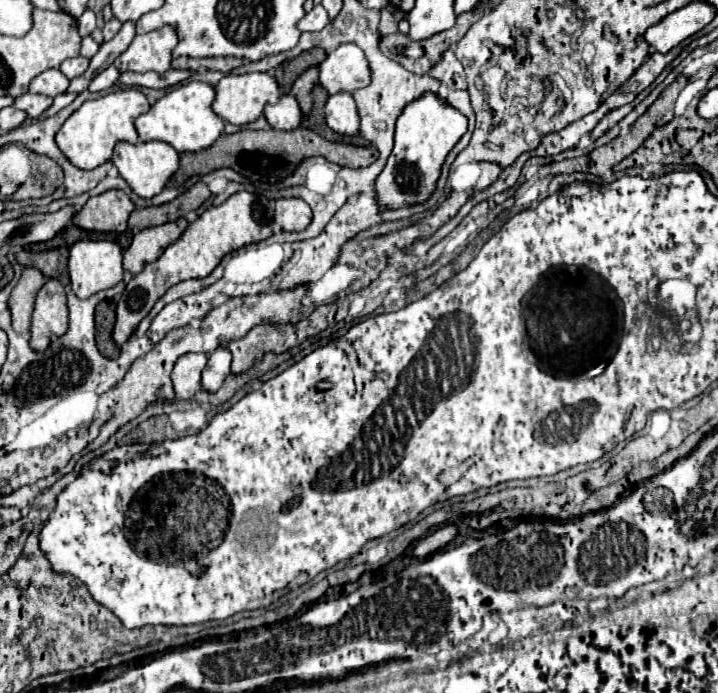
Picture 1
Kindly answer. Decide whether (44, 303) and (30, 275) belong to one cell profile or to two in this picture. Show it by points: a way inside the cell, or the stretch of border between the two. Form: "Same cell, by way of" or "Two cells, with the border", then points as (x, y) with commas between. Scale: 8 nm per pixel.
Two cells, with the border (28, 339), (30, 339), (31, 314), (35, 305), (35, 298), (48, 279)

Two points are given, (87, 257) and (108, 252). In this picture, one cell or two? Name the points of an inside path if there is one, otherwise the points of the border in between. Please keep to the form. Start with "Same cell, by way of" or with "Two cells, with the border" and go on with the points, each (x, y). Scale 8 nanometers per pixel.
Same cell, by way of (97, 250)

